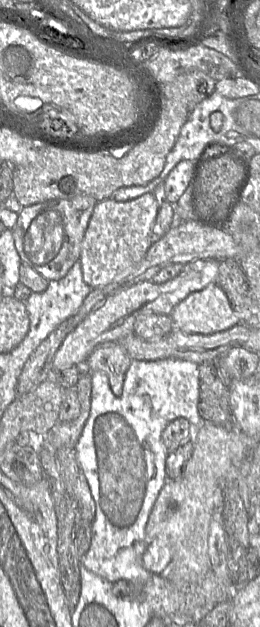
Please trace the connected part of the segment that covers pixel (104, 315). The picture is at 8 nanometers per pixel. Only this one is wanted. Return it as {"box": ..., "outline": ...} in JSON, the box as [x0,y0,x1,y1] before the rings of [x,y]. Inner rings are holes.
{"box":[53,259,219,370],"outline":[[[198,259],[185,264],[180,274],[166,283],[142,281],[109,295],[66,335],[53,357],[53,370],[83,366],[87,357],[98,345],[106,342],[121,342],[127,336],[135,334],[135,320],[143,313],[170,315],[190,293],[200,291],[217,282],[219,262],[216,259]]]}

